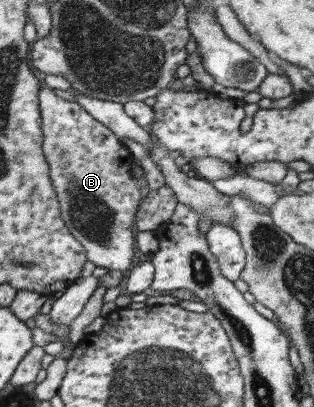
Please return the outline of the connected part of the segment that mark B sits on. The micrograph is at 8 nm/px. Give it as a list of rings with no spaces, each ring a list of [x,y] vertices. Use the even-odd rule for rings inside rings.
[[[52,89],[38,91],[41,152],[59,203],[60,217],[85,251],[87,261],[107,270],[124,271],[133,259],[131,233],[139,206],[139,189],[129,174],[135,161],[117,136],[93,119],[78,103],[59,98]]]

